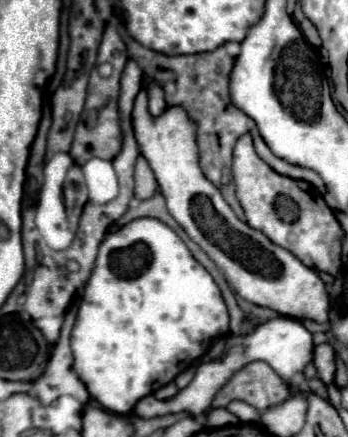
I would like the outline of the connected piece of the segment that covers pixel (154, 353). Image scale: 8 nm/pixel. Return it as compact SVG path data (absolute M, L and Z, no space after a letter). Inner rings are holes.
M143 217L143 219L135 219L127 225L123 225L119 231L115 233L107 233L99 245L99 251L97 251L97 259L95 259L95 265L93 265L93 271L91 271L91 277L83 289L83 299L79 303L79 309L77 309L77 319L75 319L75 327L71 331L71 349L73 349L73 371L79 375L79 379L85 383L89 395L101 405L105 407L107 411L113 411L113 413L131 413L135 403L145 397L145 395L151 395L153 391L161 389L163 385L167 385L169 381L173 381L181 371L185 371L191 363L191 355L197 355L201 357L205 351L207 351L207 341L209 341L209 347L213 345L215 339L219 337L227 337L229 335L229 313L227 313L227 305L221 297L221 291L217 287L217 283L213 281L213 277L205 271L205 267L195 261L195 257L191 255L191 251L185 247L185 243L177 237L177 233L173 229L169 229L163 221L159 219L151 219L151 217ZM139 259L149 259L149 267L139 275L139 271L135 269L137 263L121 263L119 267L119 273L113 271L113 265L111 261L139 261Z

